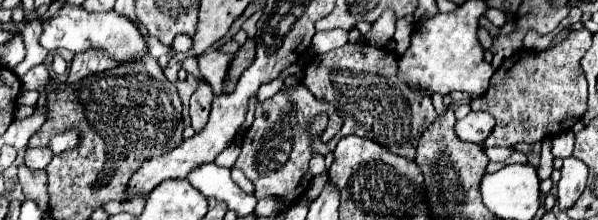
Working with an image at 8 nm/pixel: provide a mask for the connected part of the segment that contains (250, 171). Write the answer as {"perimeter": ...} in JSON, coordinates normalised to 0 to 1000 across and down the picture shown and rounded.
{"perimeter":[[[495,377],[488,395],[468,405],[458,441],[445,459],[428,459],[425,559],[411,595],[405,641],[405,695],[395,723],[391,759],[401,768],[428,850],[428,895],[472,895],[478,923],[505,895],[522,823],[522,786],[515,768],[515,732],[522,705],[522,605],[518,568],[525,532],[535,514],[548,523],[548,577],[538,614],[555,614],[572,577],[569,523],[555,477],[542,477],[532,459],[508,377]]]}

